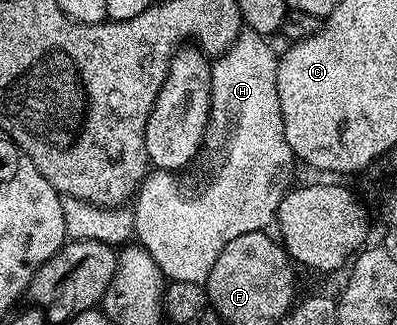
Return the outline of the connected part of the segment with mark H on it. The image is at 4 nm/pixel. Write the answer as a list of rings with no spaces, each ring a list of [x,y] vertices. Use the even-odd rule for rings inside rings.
[[[243,28],[210,67],[209,129],[222,133],[222,159],[210,183],[195,194],[185,194],[174,183],[173,173],[150,172],[132,199],[133,237],[152,256],[163,279],[205,283],[228,240],[236,240],[244,232],[265,231],[266,225],[275,221],[277,206],[288,186],[286,173],[292,155],[284,136],[276,88],[279,55],[266,42],[263,35]]]

